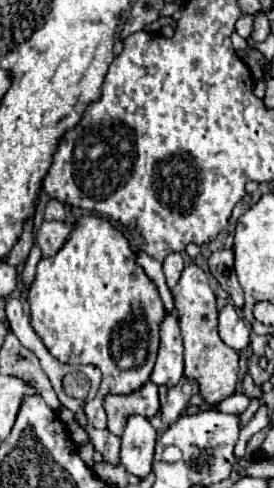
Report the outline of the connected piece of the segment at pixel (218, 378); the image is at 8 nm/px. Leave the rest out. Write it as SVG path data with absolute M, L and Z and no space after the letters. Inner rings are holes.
M196 264L184 268L180 282L172 290L172 296L174 296L174 306L180 318L180 334L184 342L184 364L186 364L184 376L196 382L200 388L202 400L208 406L216 408L222 400L226 400L228 396L236 392L236 386L240 384L240 378L238 378L240 364L238 364L238 352L226 346L218 336L216 296L208 284L206 272L198 268Z

